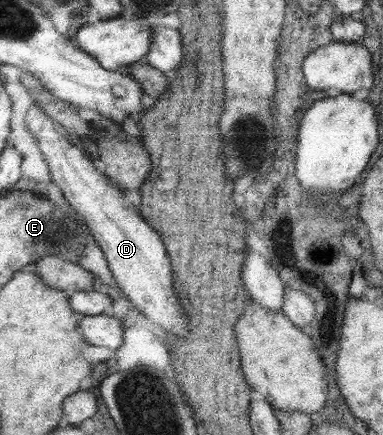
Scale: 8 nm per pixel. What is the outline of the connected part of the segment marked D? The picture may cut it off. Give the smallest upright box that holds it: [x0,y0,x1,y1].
[23,104,187,337]

